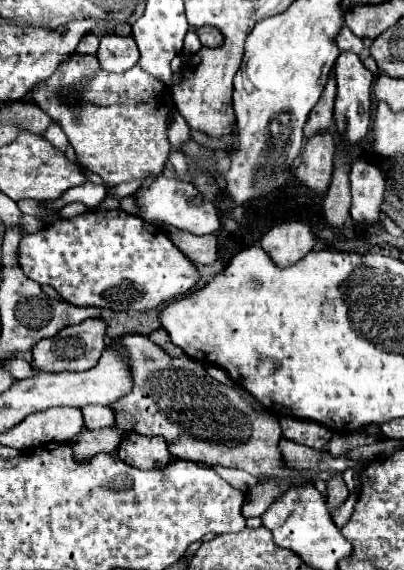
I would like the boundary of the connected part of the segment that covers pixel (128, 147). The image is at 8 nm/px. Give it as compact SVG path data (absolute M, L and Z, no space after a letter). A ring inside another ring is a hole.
M74 54L46 84L34 88L32 98L34 104L62 126L76 152L78 164L98 174L108 186L158 176L168 162L172 150L168 126L174 114L170 88L148 72L142 72L138 64L124 74L112 74L102 72L96 56ZM102 92L104 106L92 106L100 104Z

